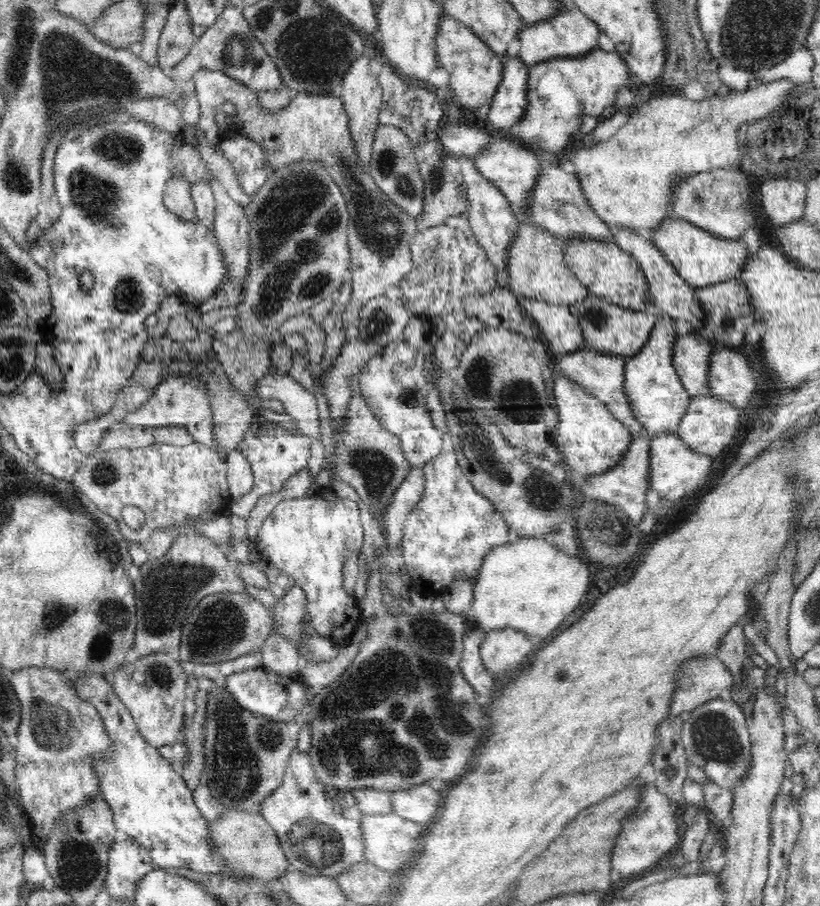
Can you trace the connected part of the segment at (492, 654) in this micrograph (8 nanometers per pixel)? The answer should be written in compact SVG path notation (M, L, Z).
M506 627L487 631L486 640L480 646L482 663L495 676L512 677L528 663L534 645L528 641L527 634Z

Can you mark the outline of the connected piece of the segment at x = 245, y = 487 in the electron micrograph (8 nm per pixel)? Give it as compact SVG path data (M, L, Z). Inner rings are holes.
M238 449L227 454L224 461L227 466L230 498L232 501L236 501L240 496L250 492L253 487L254 471L246 456Z

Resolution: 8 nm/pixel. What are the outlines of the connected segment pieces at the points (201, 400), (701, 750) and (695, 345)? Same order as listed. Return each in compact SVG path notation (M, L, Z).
M171 373L160 382L158 388L154 390L154 394L152 394L144 404L141 404L140 408L127 414L127 417L122 423L129 424L129 426L148 426L153 429L158 426L173 426L175 429L183 429L194 441L208 445L212 447L212 449L216 449L218 453L223 454L223 452L219 452L218 445L214 440L212 409L207 391L208 387L206 387L200 379L192 379L192 377L188 377L188 375L172 375Z
M714 698L690 710L683 715L683 719L681 740L689 764L704 769L708 778L717 786L734 789L737 786L736 782L740 783L753 766L753 745L742 708L733 700Z
M680 336L674 342L672 365L691 397L706 396L710 392L710 354L712 352L714 352L714 345L710 346L696 336Z

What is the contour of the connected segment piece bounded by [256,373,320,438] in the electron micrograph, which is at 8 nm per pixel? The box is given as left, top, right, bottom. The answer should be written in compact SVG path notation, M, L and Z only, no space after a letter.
M269 373L259 381L256 395L280 400L284 412L296 419L298 430L310 438L320 438L320 420L317 396L308 391L292 376Z

